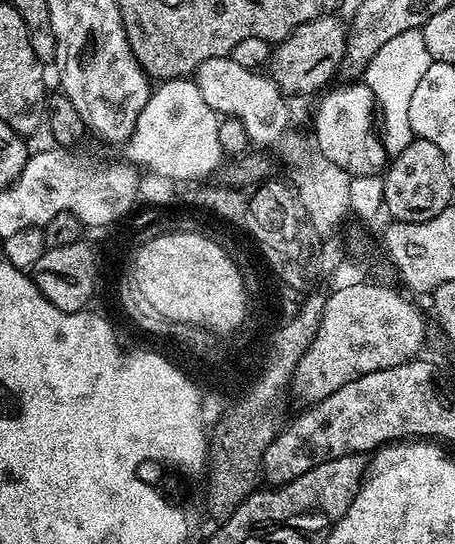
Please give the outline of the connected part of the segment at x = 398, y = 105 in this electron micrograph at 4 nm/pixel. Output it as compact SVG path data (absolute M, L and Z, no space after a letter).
M421 28L404 31L385 43L376 51L376 55L364 70L364 84L374 96L377 116L380 118L380 136L387 154L393 155L404 151L410 141L415 140L412 127L408 123L408 103L412 103L412 94L420 84L424 71L431 63L430 52L424 44Z

